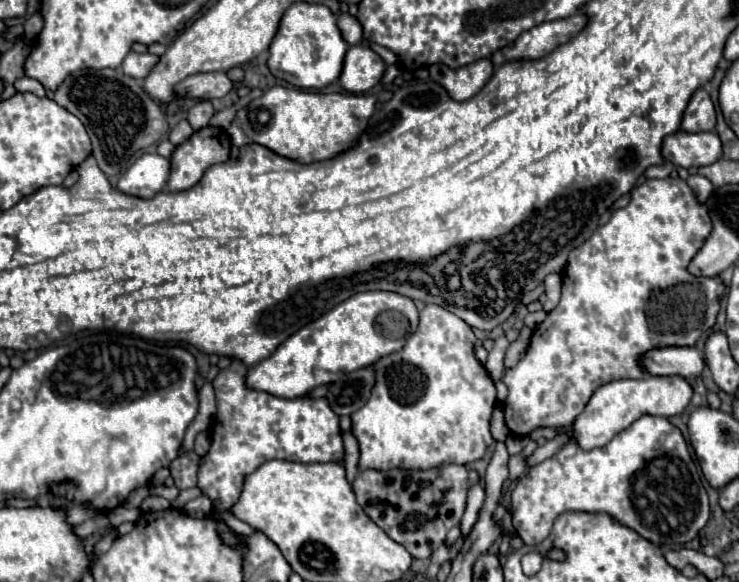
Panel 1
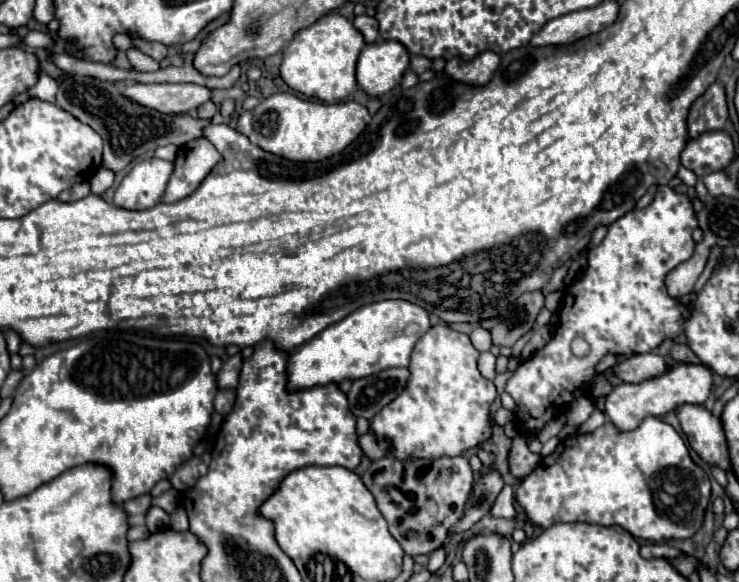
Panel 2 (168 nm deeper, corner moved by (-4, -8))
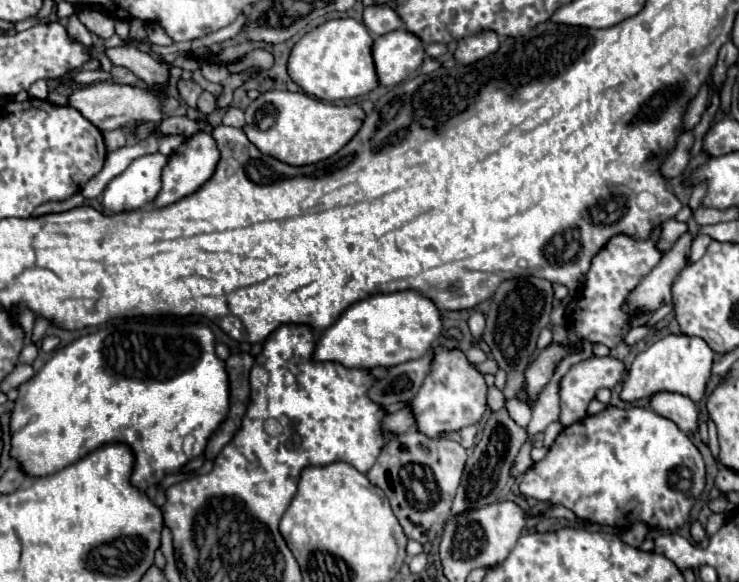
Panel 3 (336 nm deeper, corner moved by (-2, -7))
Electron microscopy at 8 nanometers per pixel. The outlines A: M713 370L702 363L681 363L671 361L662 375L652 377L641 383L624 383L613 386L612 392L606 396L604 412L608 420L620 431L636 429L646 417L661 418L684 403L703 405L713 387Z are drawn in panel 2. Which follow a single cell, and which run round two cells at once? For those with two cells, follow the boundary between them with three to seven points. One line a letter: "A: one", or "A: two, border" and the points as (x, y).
A: one

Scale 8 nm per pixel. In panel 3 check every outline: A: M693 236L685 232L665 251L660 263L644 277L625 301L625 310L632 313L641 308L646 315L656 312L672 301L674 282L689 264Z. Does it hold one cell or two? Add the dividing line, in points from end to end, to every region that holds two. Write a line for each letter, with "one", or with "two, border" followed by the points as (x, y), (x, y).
A: one

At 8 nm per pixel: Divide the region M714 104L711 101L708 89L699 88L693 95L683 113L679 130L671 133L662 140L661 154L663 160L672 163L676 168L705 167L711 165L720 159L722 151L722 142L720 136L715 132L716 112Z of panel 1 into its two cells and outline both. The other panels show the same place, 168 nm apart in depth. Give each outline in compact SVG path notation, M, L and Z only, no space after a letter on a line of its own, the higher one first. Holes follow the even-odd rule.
M699 88L693 95L683 113L679 130L687 133L702 133L715 130L716 112L708 89Z
M678 130L667 135L661 145L663 160L686 170L711 165L722 153L722 142L715 130L702 133Z

